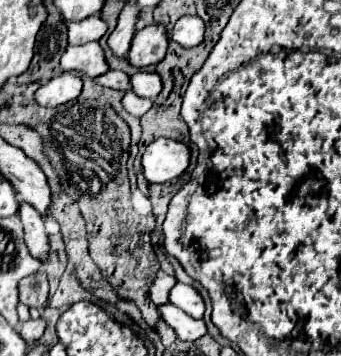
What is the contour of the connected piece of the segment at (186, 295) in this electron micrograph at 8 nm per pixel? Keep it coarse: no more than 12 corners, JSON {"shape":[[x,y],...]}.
{"shape":[[176,283],[170,303],[196,319],[204,299],[192,285]]}

